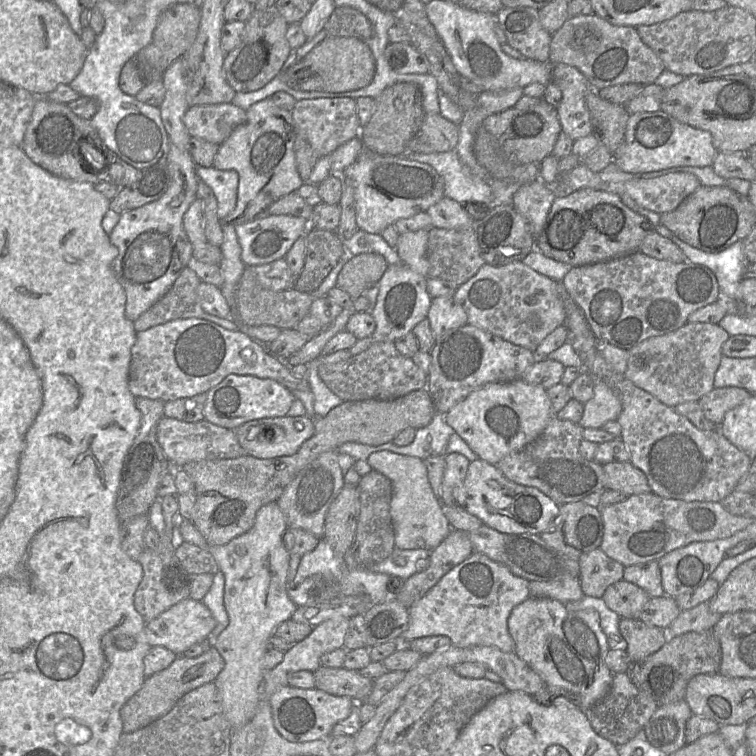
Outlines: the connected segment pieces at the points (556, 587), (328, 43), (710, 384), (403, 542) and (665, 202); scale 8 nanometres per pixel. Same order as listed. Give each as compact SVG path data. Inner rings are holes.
M578 577L553 581L529 581L528 587L532 597L554 599L561 603L578 601L585 596Z
M328 36L299 62L280 74L286 85L299 91L348 92L368 86L375 73L375 60L366 42L357 38Z
M687 322L674 331L650 337L629 349L623 376L669 407L698 401L714 389L715 373L723 356L722 345L729 337L718 324Z
M388 450L373 452L367 458L375 470L392 483L390 516L394 530L395 547L399 549L425 549L437 547L451 531L450 524L442 512L441 502L434 495L424 461L413 456L396 454Z
M673 172L652 179L635 177L625 182L605 183L601 190L628 195L640 207L662 214L675 210L700 186L695 175Z

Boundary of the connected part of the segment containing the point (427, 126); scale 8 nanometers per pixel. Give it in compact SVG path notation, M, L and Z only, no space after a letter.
M439 114L424 115L416 135L407 148L417 153L446 152L456 149L459 141L459 128Z

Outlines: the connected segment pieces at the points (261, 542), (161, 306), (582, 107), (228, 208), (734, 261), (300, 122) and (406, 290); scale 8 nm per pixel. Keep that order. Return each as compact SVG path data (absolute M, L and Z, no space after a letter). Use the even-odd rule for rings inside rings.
M277 502L261 507L250 530L233 538L225 545L210 545L191 521L177 520L184 542L208 551L225 578L224 606L229 617L227 628L212 639L212 645L225 661L225 667L216 677L216 685L222 700L225 718L232 729L250 722L263 699L263 681L267 671L263 669L263 657L267 642L275 629L290 620L298 606L287 594L287 574L290 553L283 536L287 529L285 517Z
M188 267L184 268L170 289L150 309L134 321L136 332L142 332L151 327L176 319L202 318L205 311L202 309L197 298L197 287L201 282L202 280L194 270Z
M565 63L551 65L552 82L562 92L556 111L562 131L573 141L593 133L585 97L590 90L587 78L575 67Z
M196 167L196 176L213 191L218 203L218 217L222 221L236 206L239 176L234 170Z
M673 236L672 242L683 251L687 261L703 265L714 273L720 297L737 301L738 285L750 264L744 254L742 241L737 241L717 253L708 253L694 248L676 236Z
M353 98L301 99L295 103L292 118L294 133L300 134L320 157L329 156L338 147L359 137L361 125L357 117L357 105Z
M404 264L388 265L377 284L376 304L371 311L376 327L373 334L358 340L351 348L351 357L355 356L377 342L394 342L406 335L422 320L427 318L432 298L427 292L427 277L422 276Z

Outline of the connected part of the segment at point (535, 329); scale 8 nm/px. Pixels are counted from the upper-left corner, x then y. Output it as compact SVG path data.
M522 261L502 266L484 263L472 278L456 288L453 299L464 308L468 324L532 352L555 328L565 324L566 320L566 312L559 294L559 283L534 271Z

